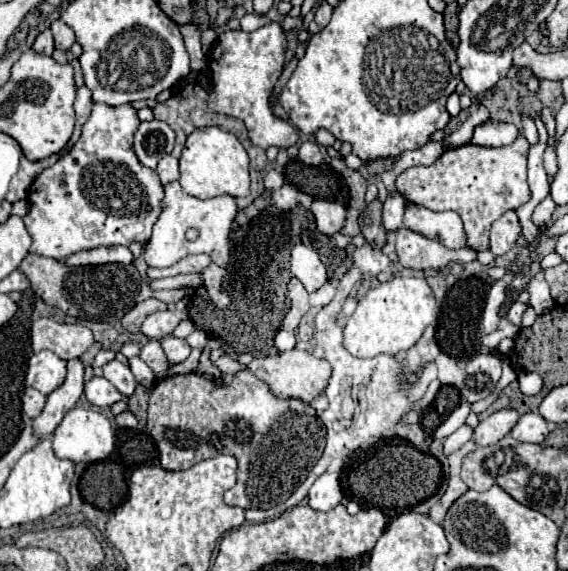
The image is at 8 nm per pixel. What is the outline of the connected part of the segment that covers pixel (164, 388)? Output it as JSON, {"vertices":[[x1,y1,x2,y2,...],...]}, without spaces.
{"vertices":[[249,369,235,373,229,385,217,385,197,373,171,375,157,381,149,397,147,427,157,443,161,467,169,471,183,471,199,461,211,459,211,449,233,455,239,463,239,477,237,485,229,491,229,495,225,495,225,503,243,509,269,509,285,501,293,489,305,481,315,461,319,461,325,441,325,427,309,403,275,397,271,389,261,387,261,379,257,379]]}

